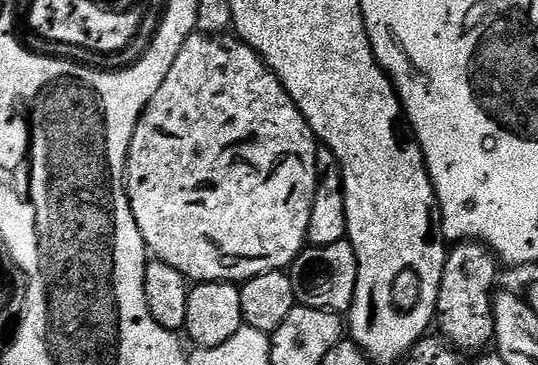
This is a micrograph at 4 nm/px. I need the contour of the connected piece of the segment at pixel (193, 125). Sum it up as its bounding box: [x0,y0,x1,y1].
[126,33,319,285]

